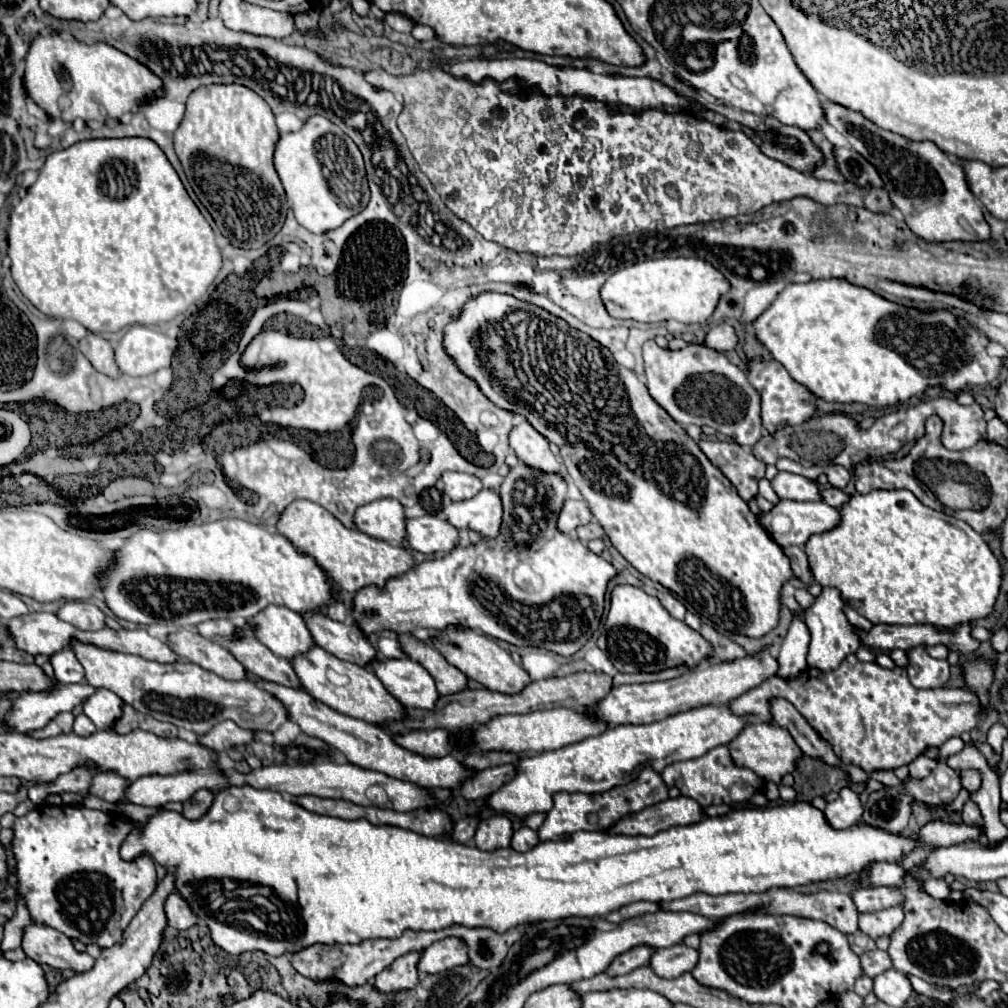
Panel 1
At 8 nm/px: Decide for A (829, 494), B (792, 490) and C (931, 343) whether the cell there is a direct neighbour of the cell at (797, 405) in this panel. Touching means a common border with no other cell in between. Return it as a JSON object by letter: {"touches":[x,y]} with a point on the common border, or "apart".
{"A":"apart","B":"apart","C":{"touches":[794,379]}}

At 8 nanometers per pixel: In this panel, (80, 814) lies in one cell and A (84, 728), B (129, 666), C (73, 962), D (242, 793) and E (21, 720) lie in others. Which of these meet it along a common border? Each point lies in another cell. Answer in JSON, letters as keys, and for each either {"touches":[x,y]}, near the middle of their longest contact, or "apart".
{"A":"apart","B":"apart","C":{"touches":[54,929]},"D":{"touches":[137,855]},"E":"apart"}

